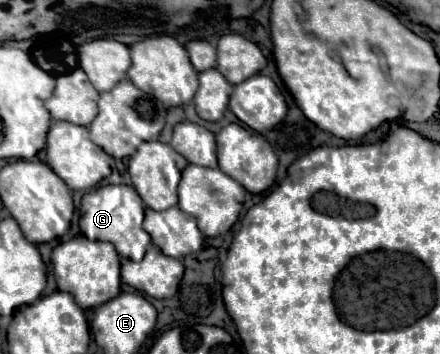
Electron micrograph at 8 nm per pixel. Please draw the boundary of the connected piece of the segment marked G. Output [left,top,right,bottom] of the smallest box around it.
[80,186,150,262]

